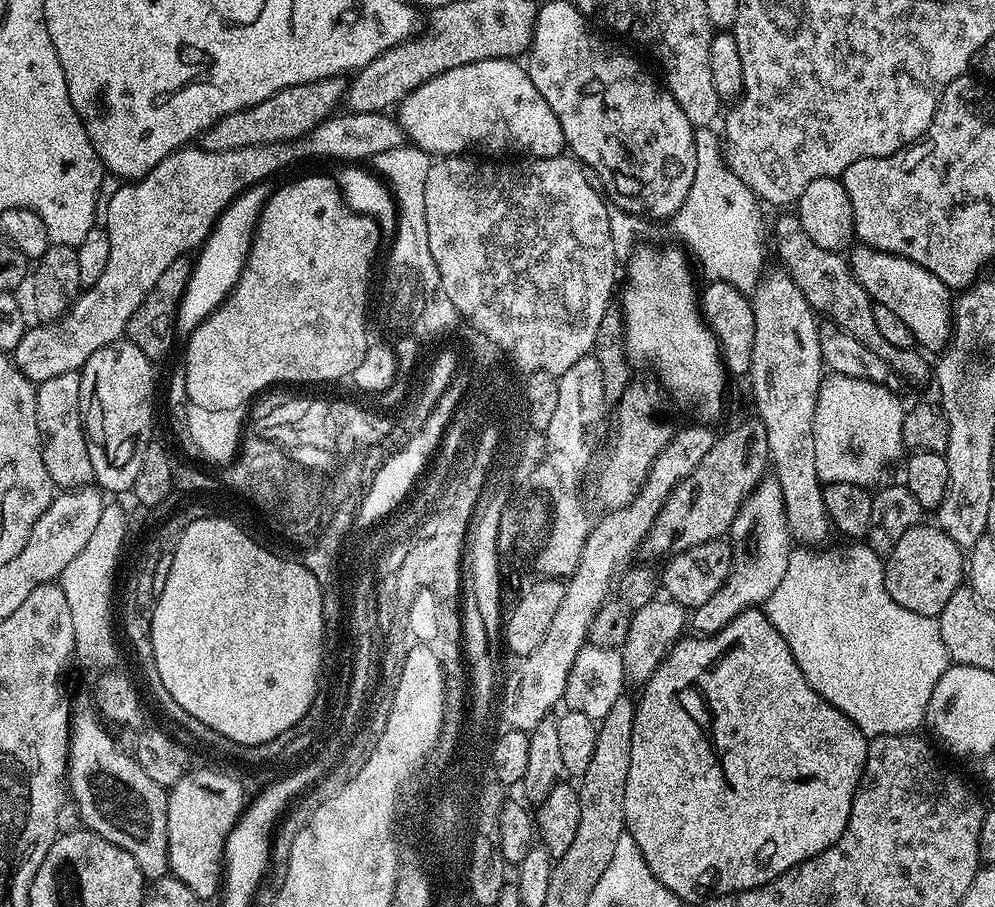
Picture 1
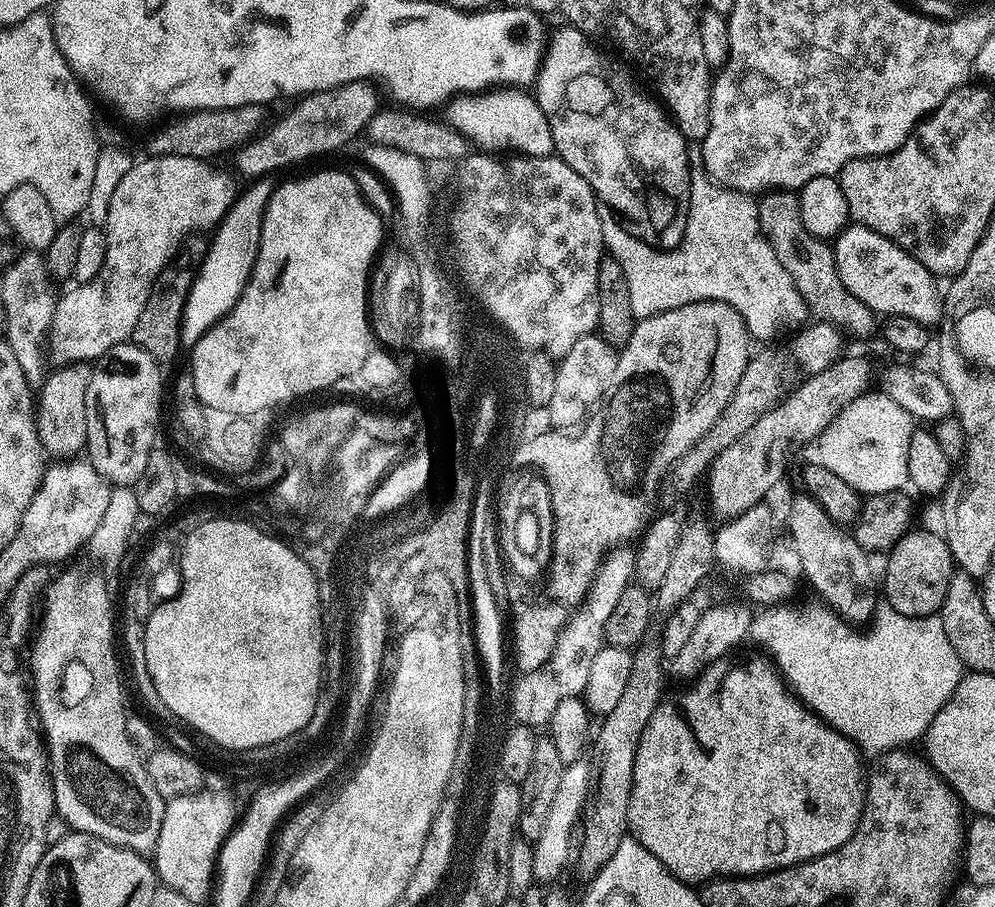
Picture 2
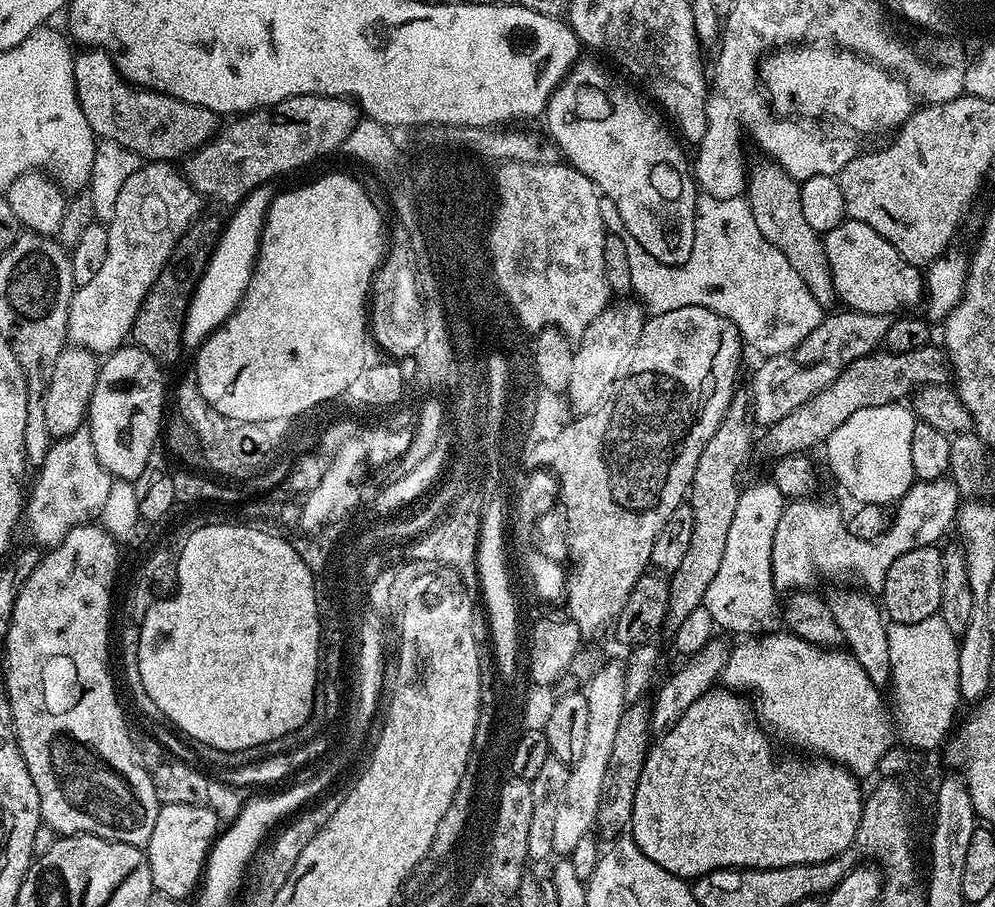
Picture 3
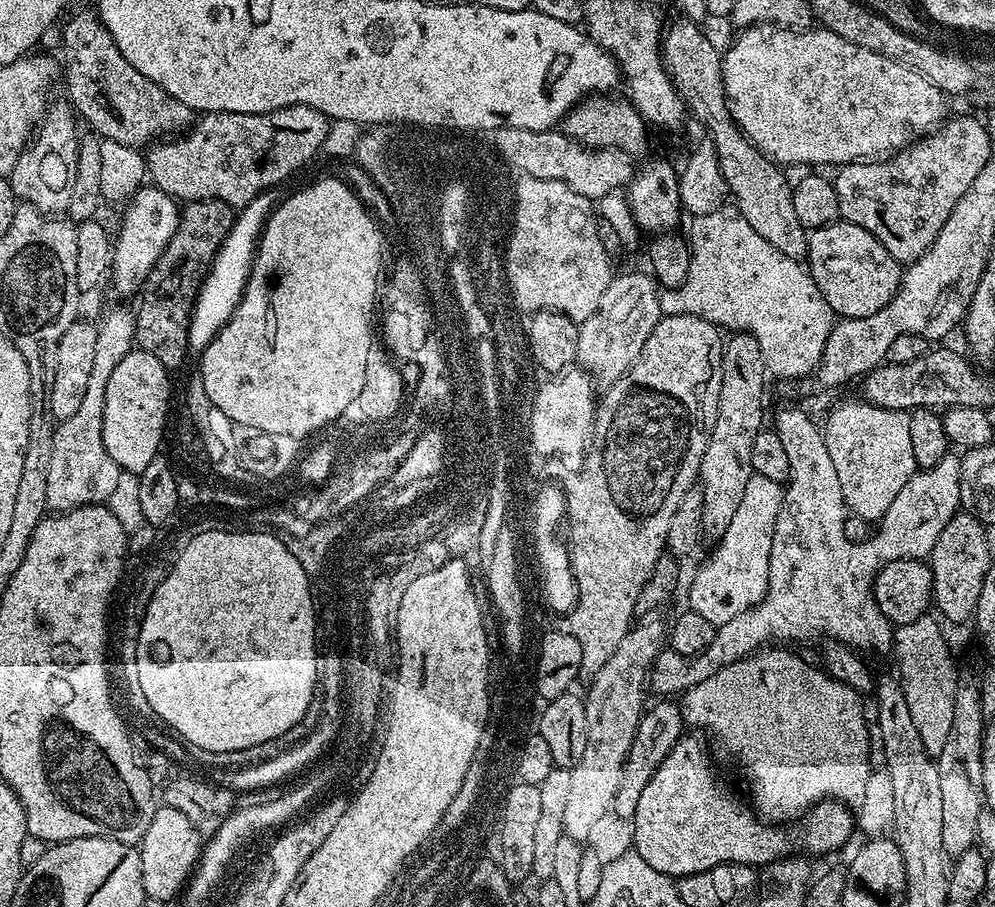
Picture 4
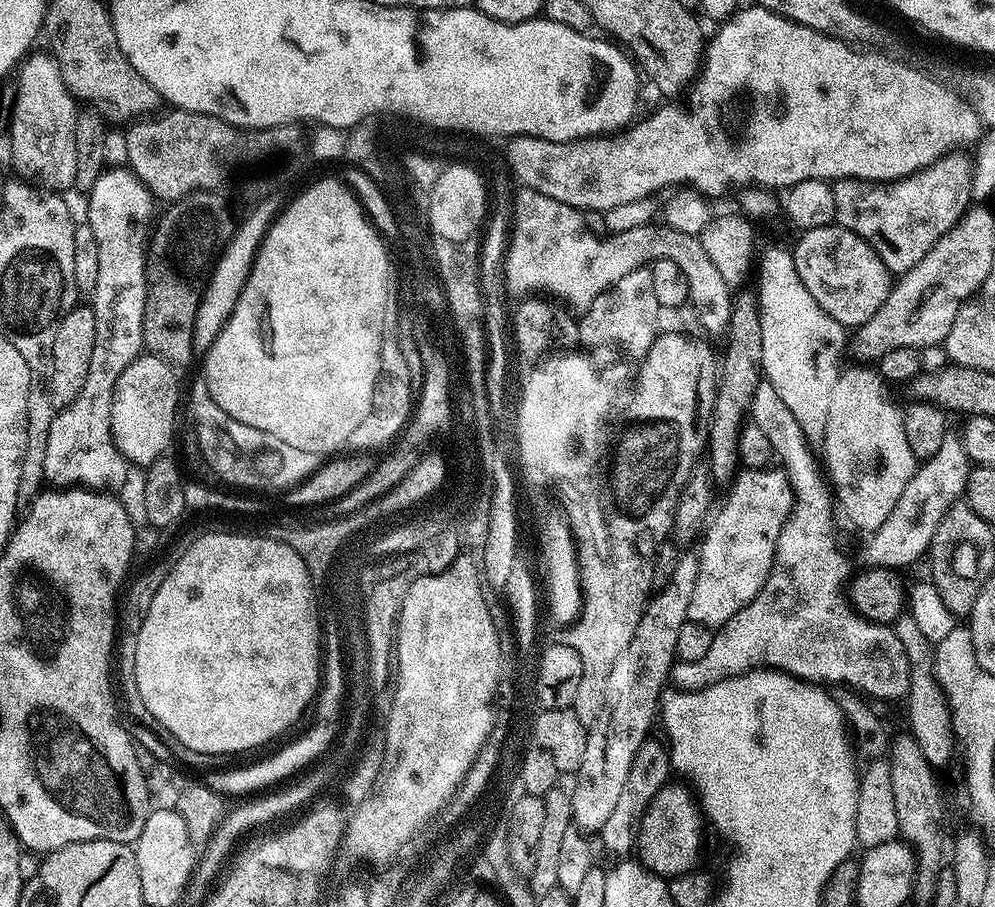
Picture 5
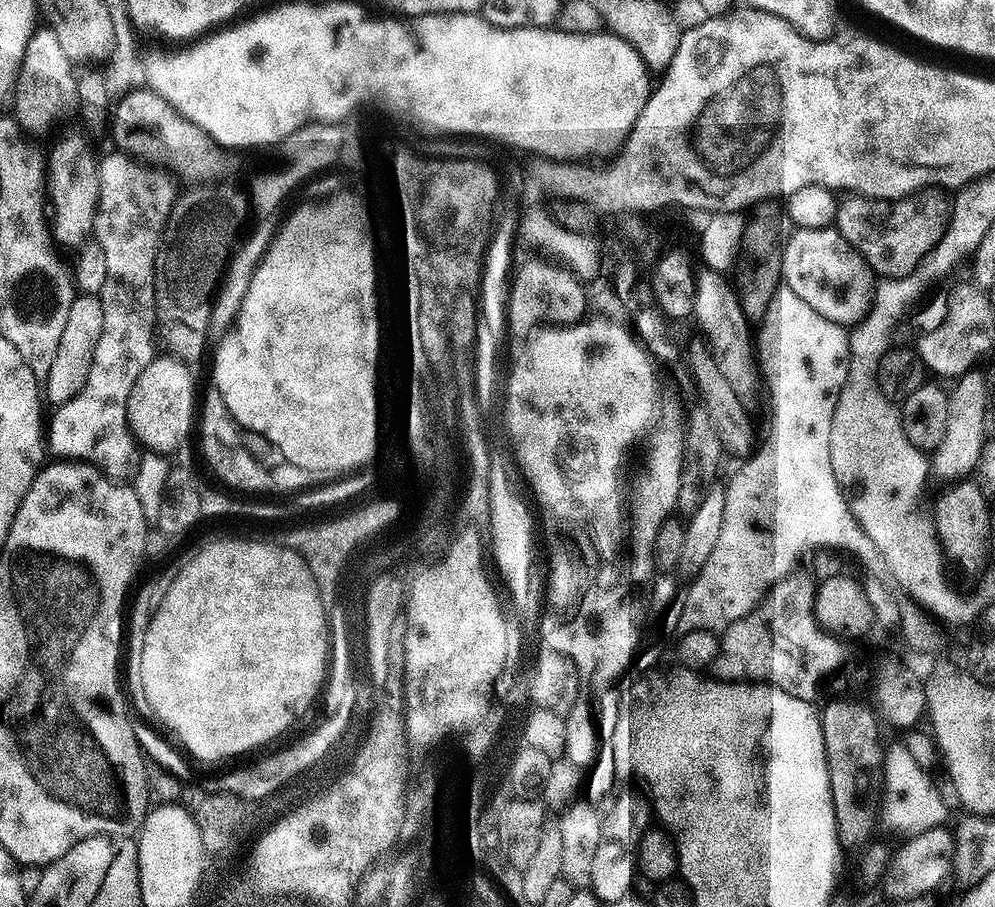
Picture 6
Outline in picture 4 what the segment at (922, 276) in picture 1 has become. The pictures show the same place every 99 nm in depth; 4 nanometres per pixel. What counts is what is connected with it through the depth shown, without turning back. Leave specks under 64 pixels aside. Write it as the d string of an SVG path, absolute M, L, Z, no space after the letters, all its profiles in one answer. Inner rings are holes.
M837 220L834 224L828 224L824 228L813 228L808 233L808 255L806 267L818 290L826 298L826 302L832 307L833 313L840 318L866 318L870 314L878 314L882 306L886 306L894 298L894 294L900 291L902 279L902 265L895 260L870 234L870 230L862 230L862 226L854 226L849 220Z

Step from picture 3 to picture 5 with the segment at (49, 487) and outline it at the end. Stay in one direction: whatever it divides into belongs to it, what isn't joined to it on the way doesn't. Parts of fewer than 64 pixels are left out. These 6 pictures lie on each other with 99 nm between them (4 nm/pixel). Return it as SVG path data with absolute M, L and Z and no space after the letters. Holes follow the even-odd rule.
M124 166L103 171L86 199L86 222L98 242L98 286L94 286L90 294L90 307L94 310L94 354L90 354L90 371L78 398L74 398L68 408L59 409L50 422L44 479L52 486L119 490L122 482L126 482L130 464L112 437L110 410L114 386L122 370L145 351L146 261L150 225L158 204L151 190Z

